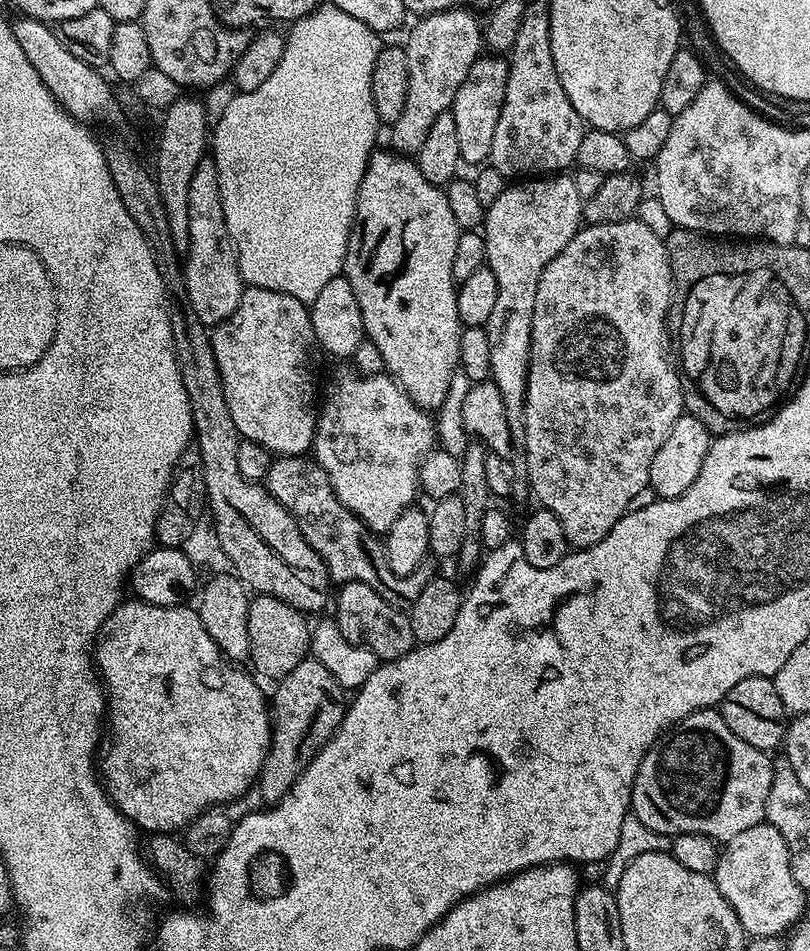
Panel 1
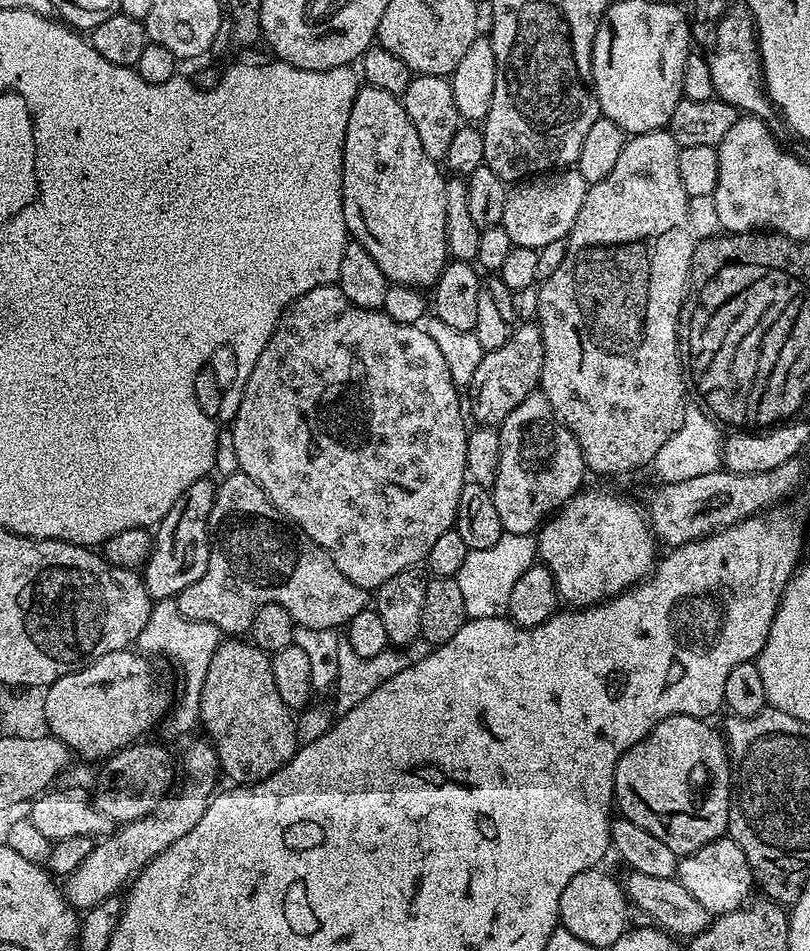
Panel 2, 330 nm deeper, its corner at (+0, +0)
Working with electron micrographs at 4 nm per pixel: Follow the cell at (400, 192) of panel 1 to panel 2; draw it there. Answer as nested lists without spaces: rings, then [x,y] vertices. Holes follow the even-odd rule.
[[[367,86],[357,91],[344,139],[342,210],[349,237],[366,246],[391,283],[431,289],[450,259],[446,242],[448,180],[440,168],[422,150],[418,130],[414,130],[401,97]]]

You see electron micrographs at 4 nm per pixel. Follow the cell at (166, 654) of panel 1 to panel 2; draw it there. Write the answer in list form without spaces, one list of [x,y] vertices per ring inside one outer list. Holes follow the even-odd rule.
[[[136,650],[111,652],[76,672],[66,674],[48,685],[45,694],[46,722],[51,735],[57,736],[73,753],[88,760],[103,761],[121,748],[139,741],[152,727],[159,725],[169,715],[168,692],[156,681],[147,655]]]

